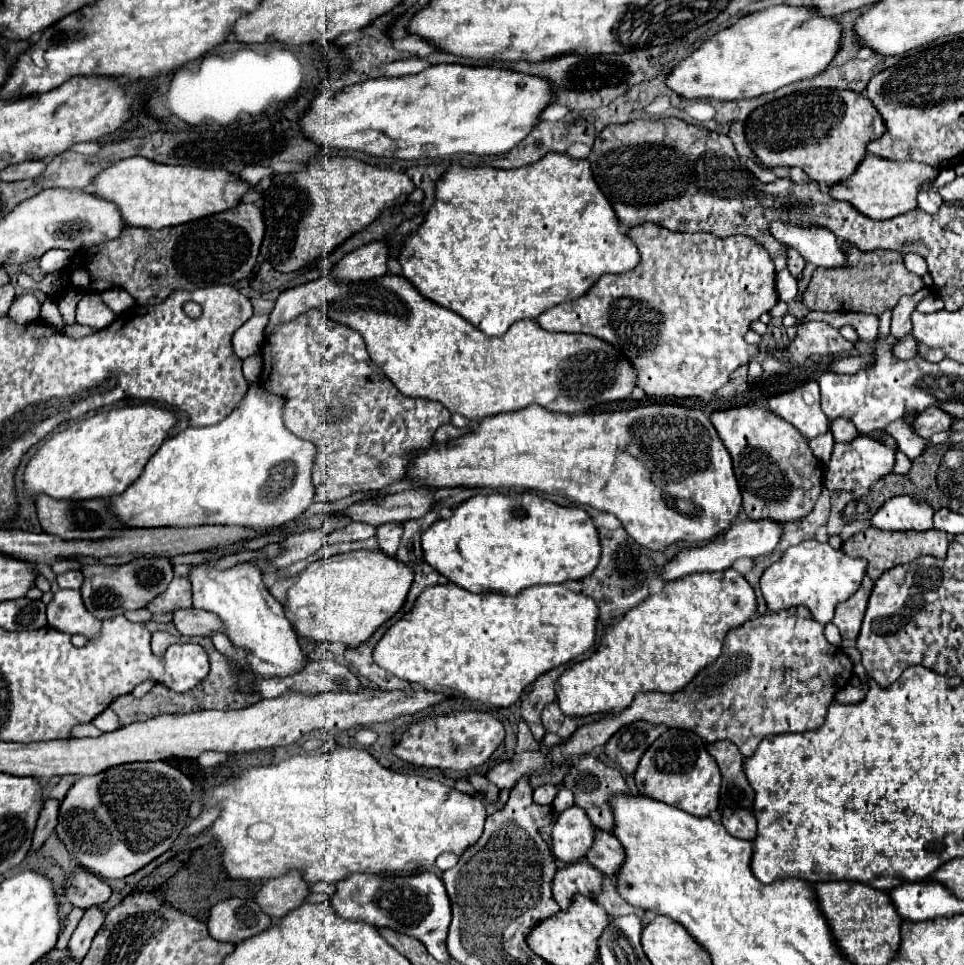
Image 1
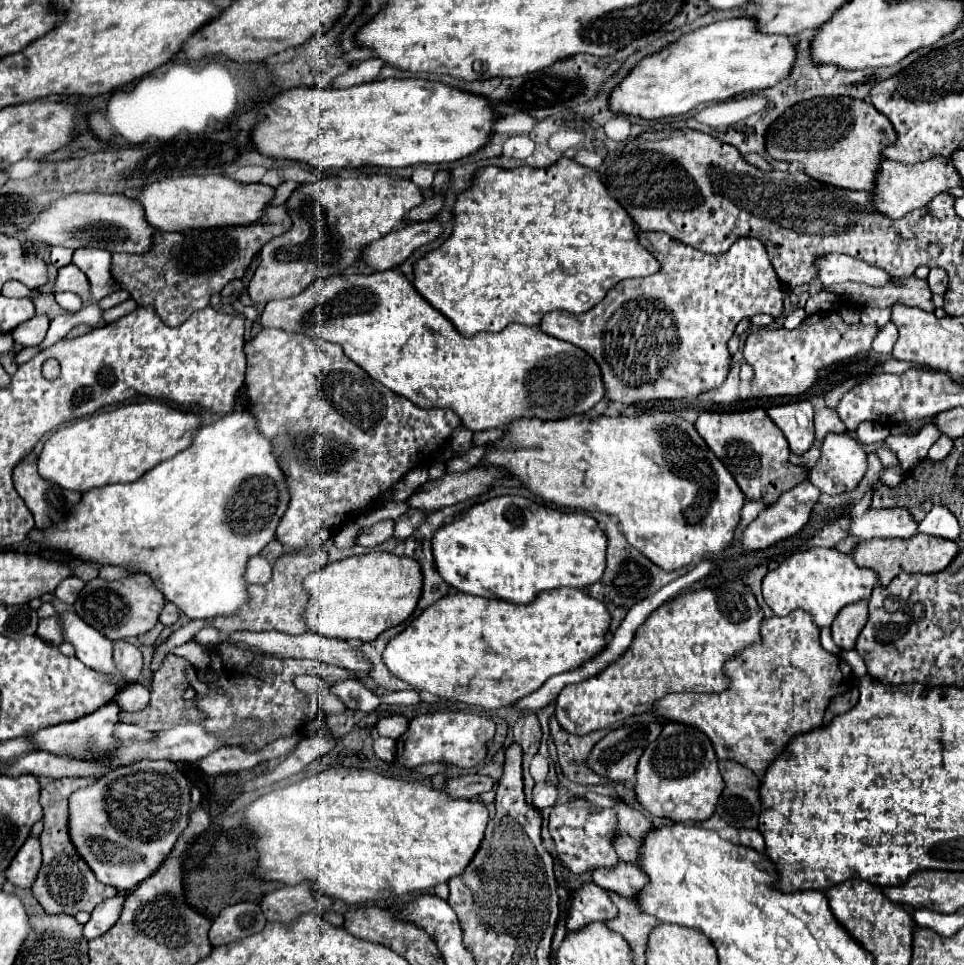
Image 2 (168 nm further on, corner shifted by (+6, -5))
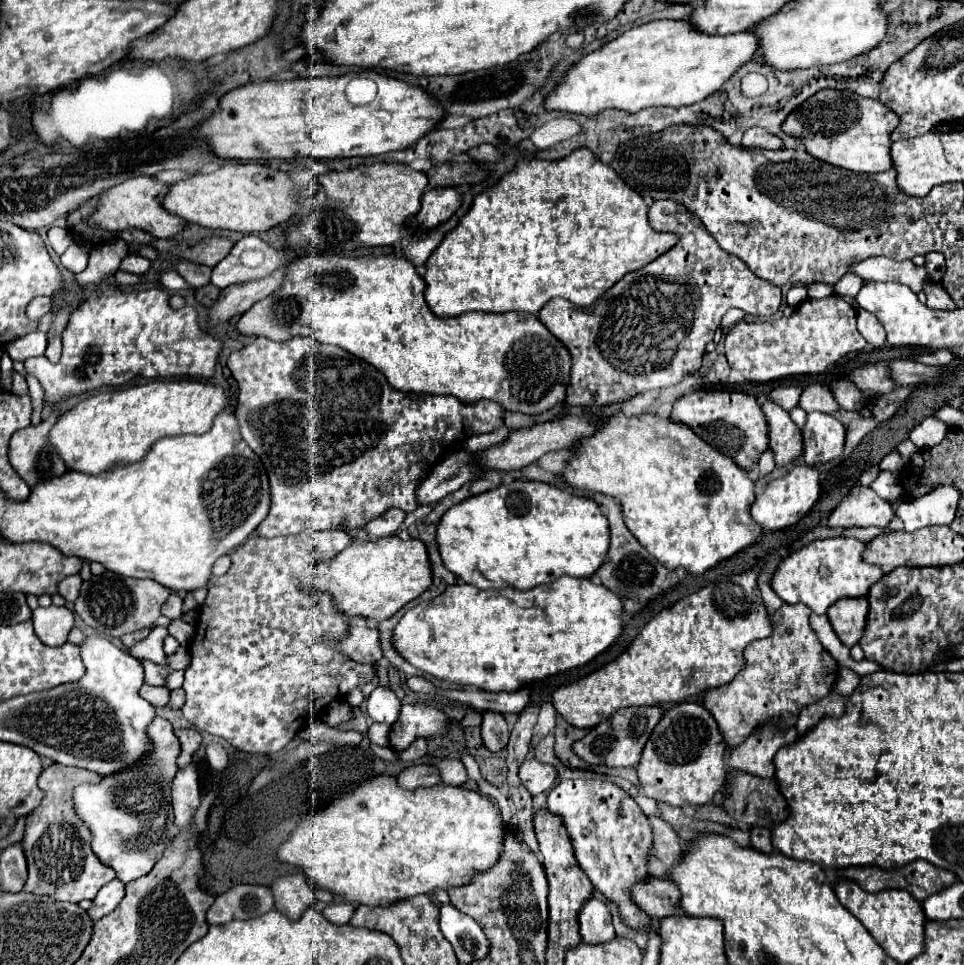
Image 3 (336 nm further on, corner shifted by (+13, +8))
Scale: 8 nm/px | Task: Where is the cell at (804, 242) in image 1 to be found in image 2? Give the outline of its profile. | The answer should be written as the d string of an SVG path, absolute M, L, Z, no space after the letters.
M828 253L824 257L816 257L814 267L818 269L818 279L822 281L824 287L846 283L846 281L856 281L866 285L884 285L890 279L890 275L884 273L882 269L842 253Z

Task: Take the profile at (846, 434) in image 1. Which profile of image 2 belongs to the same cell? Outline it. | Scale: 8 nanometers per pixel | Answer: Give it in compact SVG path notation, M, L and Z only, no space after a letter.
M830 407L816 411L814 425L816 425L816 441L818 443L822 443L828 433L846 433L846 425L838 417L838 413Z

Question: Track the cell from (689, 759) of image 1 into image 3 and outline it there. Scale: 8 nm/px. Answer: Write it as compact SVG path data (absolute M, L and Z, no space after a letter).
M681 702L665 712L649 744L645 744L637 774L643 794L671 806L703 806L723 788L727 742L713 718L713 714L695 702Z

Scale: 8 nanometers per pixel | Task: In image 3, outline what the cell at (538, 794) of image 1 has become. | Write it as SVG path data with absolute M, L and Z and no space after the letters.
M533 758L533 760L525 760L521 764L519 778L525 784L525 788L529 788L529 792L535 796L535 794L551 790L551 786L557 780L557 770L549 764L543 764Z

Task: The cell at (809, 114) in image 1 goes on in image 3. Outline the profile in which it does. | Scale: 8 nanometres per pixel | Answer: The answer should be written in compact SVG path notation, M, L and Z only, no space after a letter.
M821 90L801 108L789 114L783 124L783 132L801 138L807 152L819 160L825 160L827 164L873 174L885 172L893 166L889 148L891 132L897 128L897 124L899 116L877 100L861 98L849 90Z

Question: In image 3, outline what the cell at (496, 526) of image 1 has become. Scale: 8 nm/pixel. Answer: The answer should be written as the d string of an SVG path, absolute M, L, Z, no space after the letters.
M513 480L495 490L469 496L449 508L437 526L437 544L447 570L481 590L529 590L539 584L549 584L559 576L589 578L603 564L609 540L609 520L593 498L575 496L551 484L533 480Z

